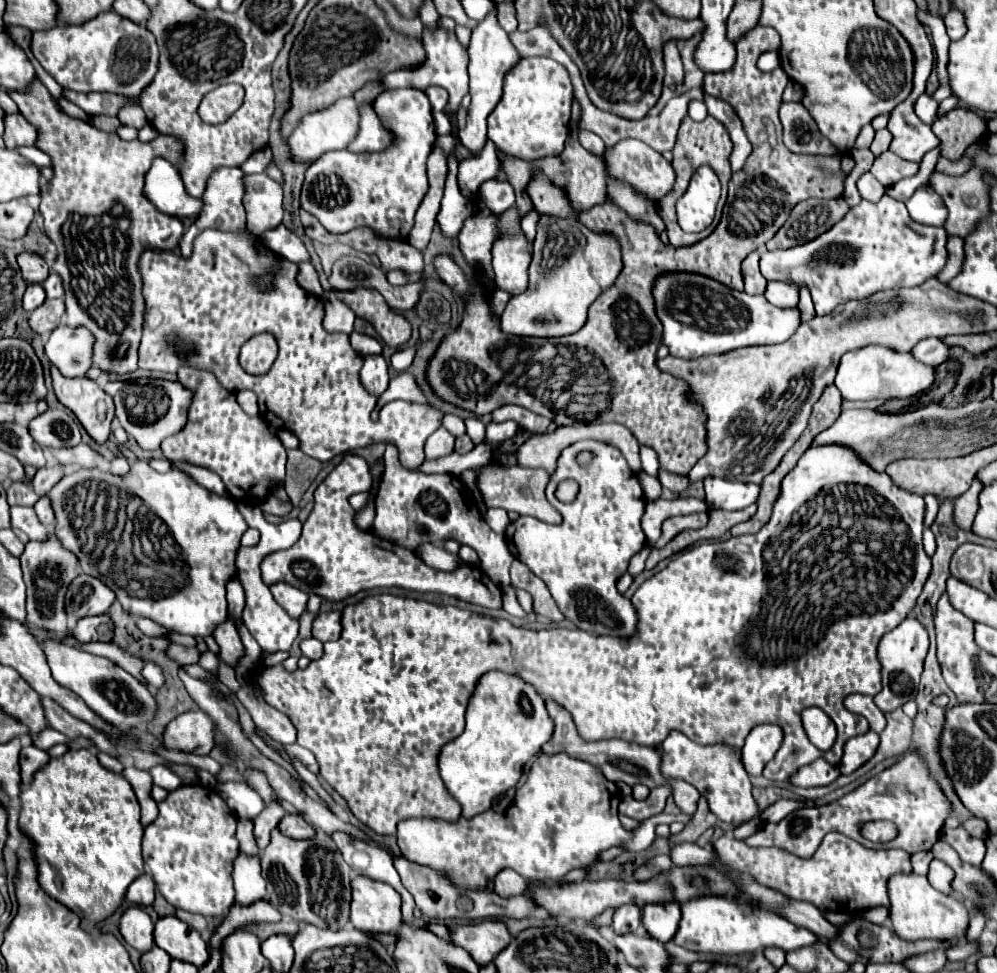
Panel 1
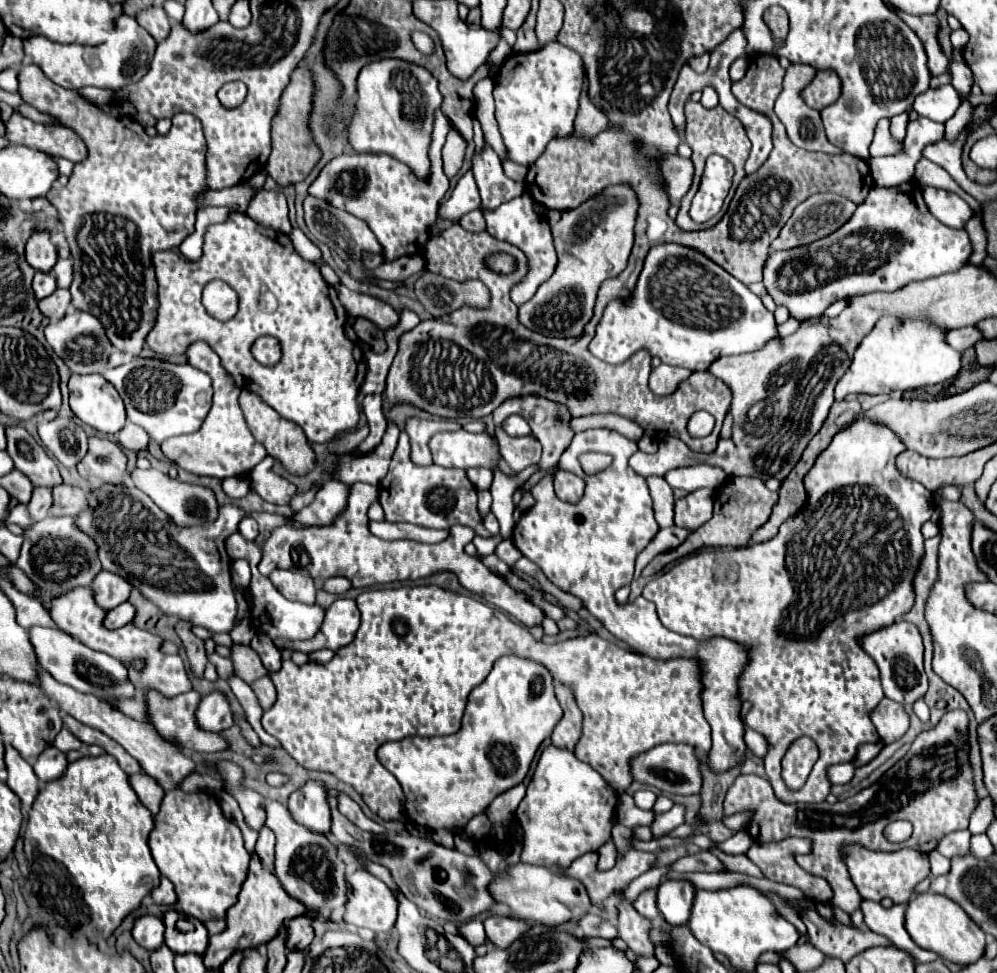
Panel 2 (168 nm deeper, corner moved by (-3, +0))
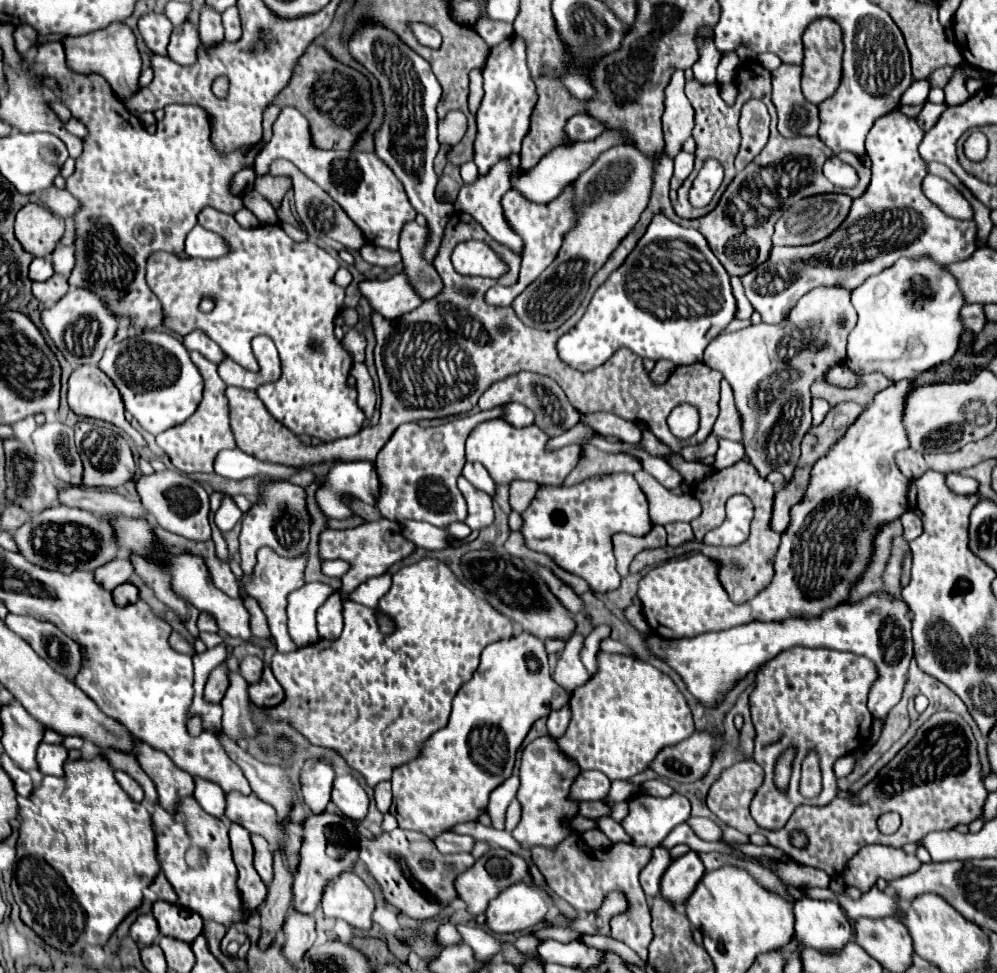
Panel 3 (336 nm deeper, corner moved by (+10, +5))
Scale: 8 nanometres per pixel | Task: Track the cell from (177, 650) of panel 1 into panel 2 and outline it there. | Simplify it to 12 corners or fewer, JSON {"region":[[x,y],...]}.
{"region":[[213,653],[209,661],[221,679],[233,677],[233,661]]}

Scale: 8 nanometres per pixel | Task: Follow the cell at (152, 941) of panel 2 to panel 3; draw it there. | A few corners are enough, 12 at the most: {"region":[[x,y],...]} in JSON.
{"region":[[140,914],[130,926],[138,946],[150,946],[158,934],[152,914]]}

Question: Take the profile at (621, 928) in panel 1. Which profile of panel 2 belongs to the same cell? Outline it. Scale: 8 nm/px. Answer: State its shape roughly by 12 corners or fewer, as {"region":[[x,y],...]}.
{"region":[[657,889],[635,899],[635,909],[647,919],[657,919]]}

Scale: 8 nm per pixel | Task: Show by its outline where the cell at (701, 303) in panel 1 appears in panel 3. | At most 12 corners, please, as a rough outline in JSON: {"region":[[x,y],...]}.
{"region":[[664,214],[558,354],[702,362],[736,316],[704,236]]}

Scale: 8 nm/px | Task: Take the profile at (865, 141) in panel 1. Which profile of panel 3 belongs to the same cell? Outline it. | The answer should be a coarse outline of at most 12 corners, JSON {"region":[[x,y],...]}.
{"region":[[898,108],[866,136],[872,182],[832,236],[742,276],[762,322],[898,258],[972,256],[976,224],[920,188],[924,130]]}

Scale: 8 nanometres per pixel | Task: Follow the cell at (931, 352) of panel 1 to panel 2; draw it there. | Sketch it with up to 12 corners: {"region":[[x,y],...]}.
{"region":[[961,327],[947,333],[957,351],[965,351],[981,341],[977,327]]}

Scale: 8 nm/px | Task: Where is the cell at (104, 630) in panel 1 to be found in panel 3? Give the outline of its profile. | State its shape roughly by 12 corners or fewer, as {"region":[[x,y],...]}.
{"region":[[120,584],[114,592],[114,604],[124,608],[138,600],[138,588]]}

